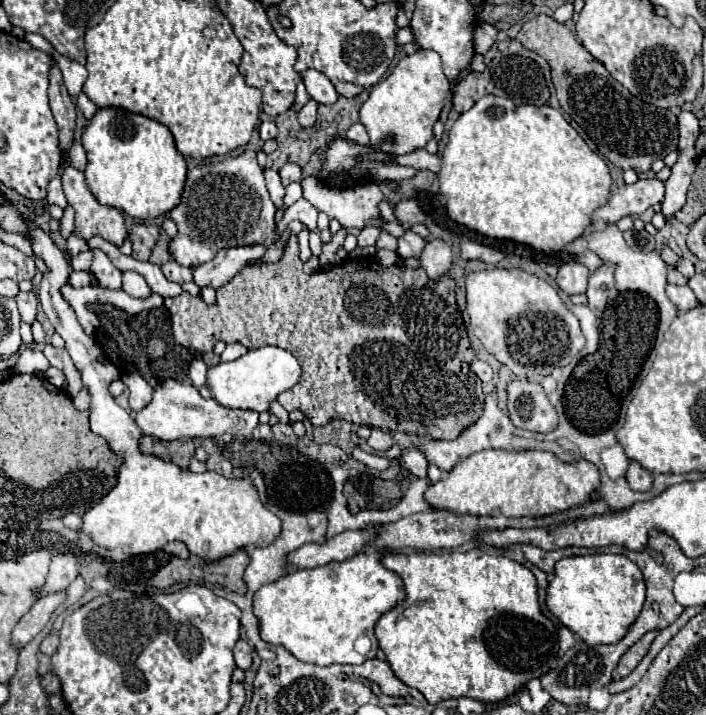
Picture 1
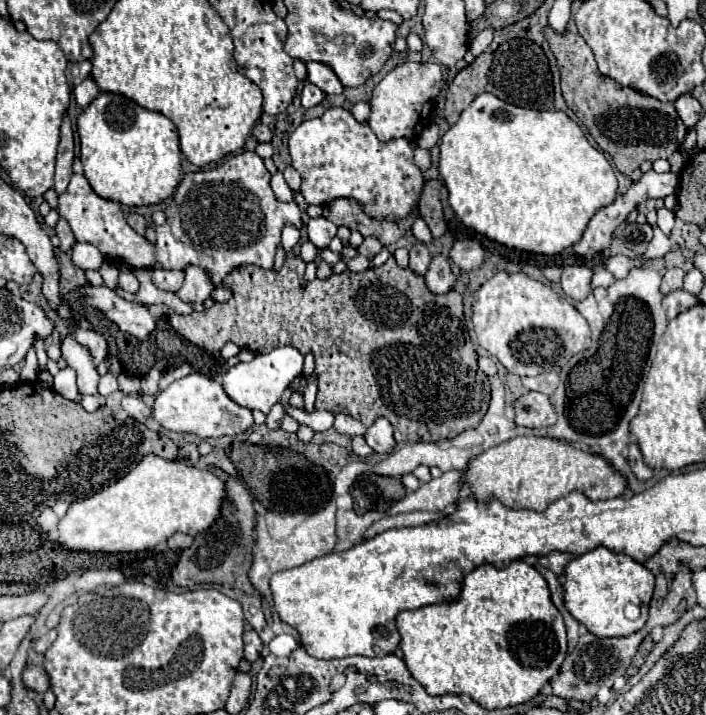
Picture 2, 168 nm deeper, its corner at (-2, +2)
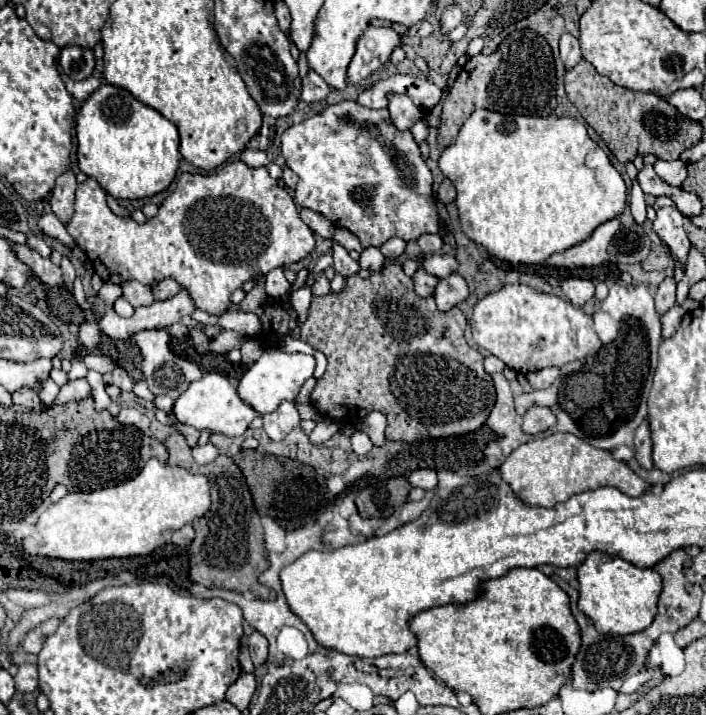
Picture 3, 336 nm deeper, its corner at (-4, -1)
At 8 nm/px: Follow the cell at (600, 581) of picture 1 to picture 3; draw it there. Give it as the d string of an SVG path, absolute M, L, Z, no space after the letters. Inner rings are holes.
M592 551L578 567L580 601L578 607L592 619L600 633L638 633L650 627L662 591L662 577L654 569L640 569L622 557Z

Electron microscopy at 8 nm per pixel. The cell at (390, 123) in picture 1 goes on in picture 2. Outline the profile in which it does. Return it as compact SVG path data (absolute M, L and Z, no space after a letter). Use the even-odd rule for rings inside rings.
M404 62L390 70L372 92L368 124L382 142L396 138L416 140L422 128L428 124L430 106L442 90L442 70L436 62Z

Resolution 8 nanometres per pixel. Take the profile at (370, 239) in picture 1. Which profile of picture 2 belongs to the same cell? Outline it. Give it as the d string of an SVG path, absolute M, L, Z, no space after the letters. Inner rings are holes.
M372 236L364 238L364 242L358 246L358 252L360 252L362 256L366 256L366 258L374 258L380 250L382 250L380 240L378 240L378 238L372 238Z

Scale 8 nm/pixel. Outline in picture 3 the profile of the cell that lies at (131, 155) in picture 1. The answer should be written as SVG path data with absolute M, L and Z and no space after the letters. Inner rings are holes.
M102 83L80 107L76 115L76 141L80 171L88 177L94 177L102 189L116 199L144 199L164 191L174 181L180 163L180 137L176 125L162 117L156 109L140 103L126 89L110 83Z

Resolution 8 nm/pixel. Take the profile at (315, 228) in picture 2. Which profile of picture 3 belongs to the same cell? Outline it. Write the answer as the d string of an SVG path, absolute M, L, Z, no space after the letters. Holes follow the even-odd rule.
M334 243L334 269L342 277L350 277L350 275L356 275L358 273L360 265L348 255L346 249L342 249L342 245Z

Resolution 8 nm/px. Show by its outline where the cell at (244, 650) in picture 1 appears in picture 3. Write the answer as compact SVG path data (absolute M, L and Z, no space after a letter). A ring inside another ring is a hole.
M254 631L250 637L248 637L248 649L250 649L250 657L252 657L252 663L256 667L260 667L266 657L268 657L268 641L262 633Z

